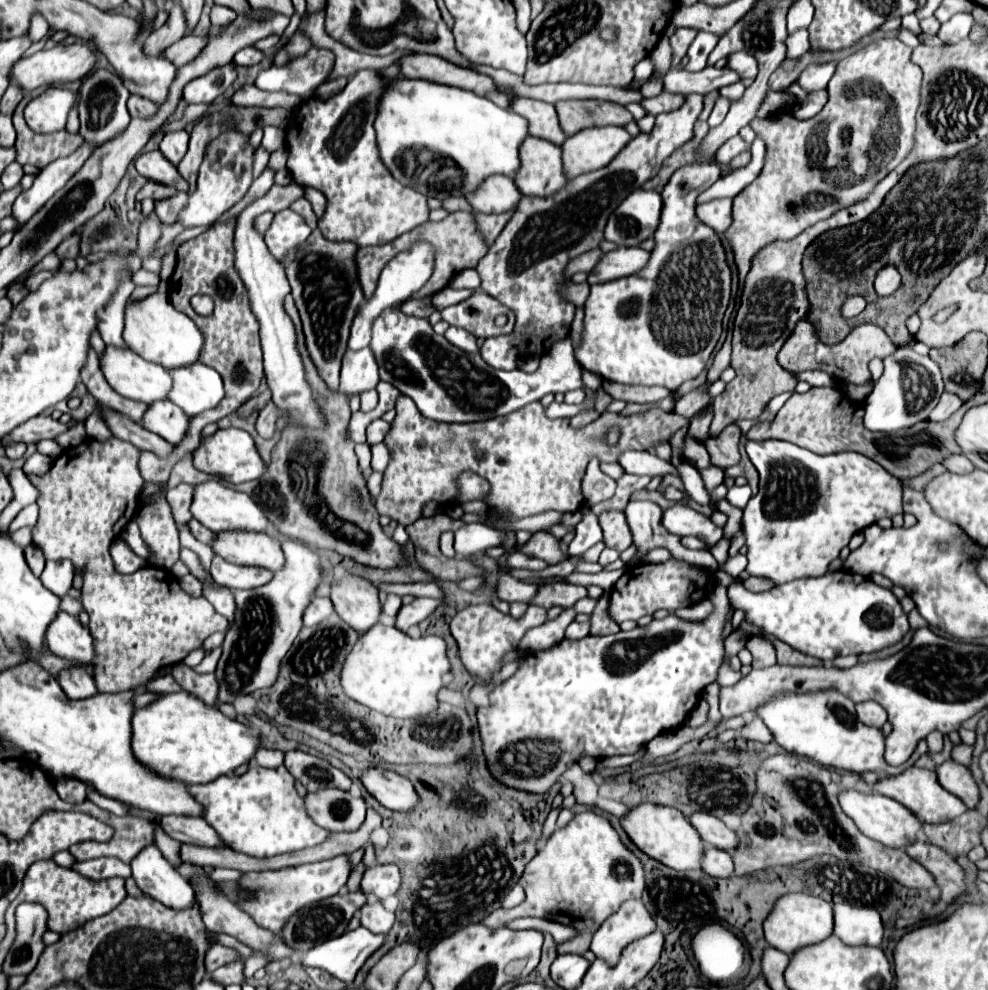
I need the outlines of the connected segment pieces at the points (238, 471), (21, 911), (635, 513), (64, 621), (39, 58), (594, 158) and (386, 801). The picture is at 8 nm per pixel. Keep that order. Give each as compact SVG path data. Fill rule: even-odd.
M224 428L224 430L216 430L212 436L202 436L200 446L194 450L192 458L200 472L206 472L210 476L220 476L230 484L256 480L266 472L266 466L254 448L252 436L238 428Z
M20 904L16 908L16 940L14 950L8 952L4 962L4 974L30 974L44 950L42 934L46 932L48 914L40 904Z
M632 500L626 508L626 520L628 520L628 526L630 526L630 532L632 532L632 544L636 546L636 556L632 558L634 564L642 564L644 556L654 550L654 548L668 548L670 554L678 560L684 560L684 562L690 562L690 564L696 564L696 566L702 566L706 570L716 570L718 568L718 562L714 560L714 556L710 554L710 550L688 550L680 544L680 536L676 534L670 534L662 524L662 510L658 504L650 502L650 500Z
M68 612L56 614L56 620L48 626L46 632L46 642L48 648L72 662L88 666L94 656L94 646L92 646L92 636L86 626L78 622L78 618L70 616Z
M58 44L50 50L40 50L30 58L22 58L12 66L12 80L20 84L24 92L30 92L42 84L64 84L64 82L74 82L82 80L84 76L90 74L90 70L96 66L96 56L90 52L88 46L84 44Z
M622 126L586 128L562 144L564 174L572 180L580 174L600 170L632 140Z
M368 768L360 774L364 788L390 810L412 810L418 802L418 794L412 782L388 768Z

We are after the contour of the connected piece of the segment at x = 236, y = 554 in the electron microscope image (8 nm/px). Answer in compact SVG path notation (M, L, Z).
M216 532L212 550L240 566L262 566L272 572L284 566L280 542L266 532Z

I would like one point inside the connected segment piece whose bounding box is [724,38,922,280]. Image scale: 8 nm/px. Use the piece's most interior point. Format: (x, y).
(813, 167)

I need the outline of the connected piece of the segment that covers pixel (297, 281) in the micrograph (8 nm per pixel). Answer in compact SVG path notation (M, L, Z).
M316 228L312 236L300 248L292 248L280 264L286 270L296 308L302 318L308 354L318 370L318 376L330 390L338 390L340 362L346 352L350 324L356 316L360 302L364 300L360 282L356 280L356 256L358 246L352 242L330 242Z

